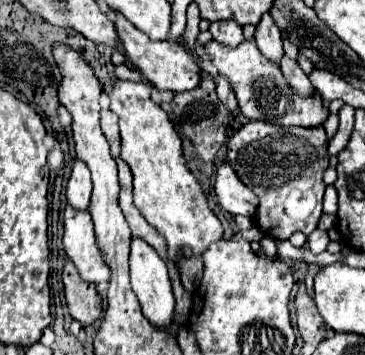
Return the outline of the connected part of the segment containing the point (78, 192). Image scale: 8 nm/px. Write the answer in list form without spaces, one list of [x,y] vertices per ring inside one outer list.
[[[76,159],[68,187],[66,187],[68,205],[72,205],[74,209],[80,209],[80,211],[86,211],[90,207],[90,195],[92,195],[90,171],[80,159]]]

